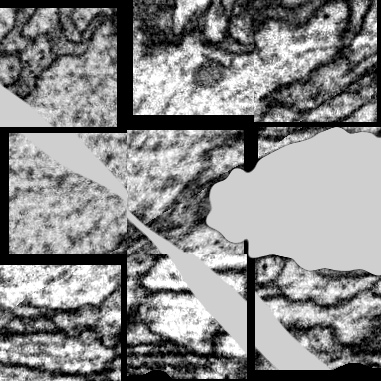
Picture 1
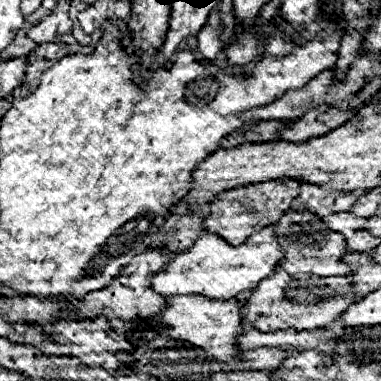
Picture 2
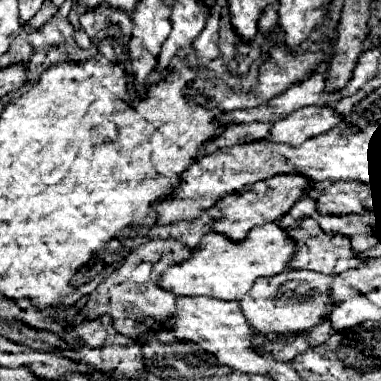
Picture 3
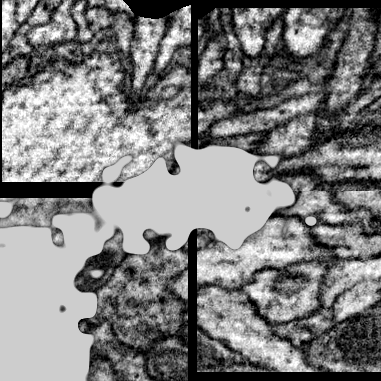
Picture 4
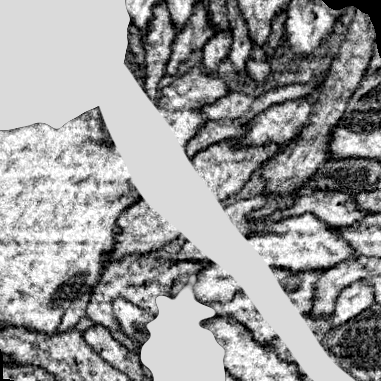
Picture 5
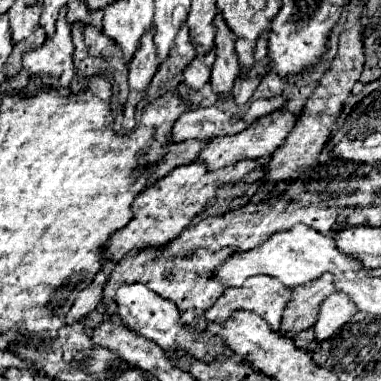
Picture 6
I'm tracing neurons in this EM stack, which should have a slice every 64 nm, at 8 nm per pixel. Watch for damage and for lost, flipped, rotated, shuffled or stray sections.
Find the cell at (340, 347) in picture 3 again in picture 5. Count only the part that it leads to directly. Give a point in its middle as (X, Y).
(379, 348)

